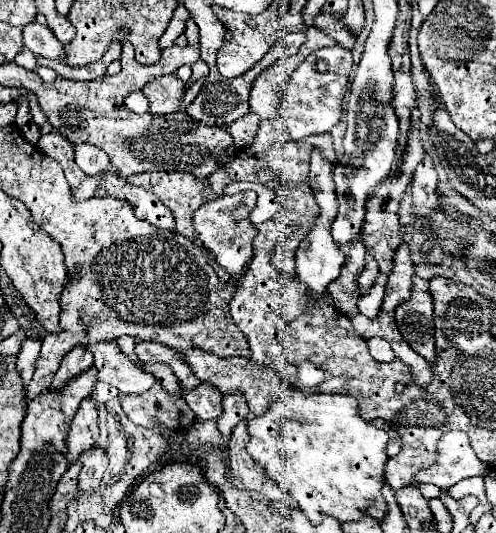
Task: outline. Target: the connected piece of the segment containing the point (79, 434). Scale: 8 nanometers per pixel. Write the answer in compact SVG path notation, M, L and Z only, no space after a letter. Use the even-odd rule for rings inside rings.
M85 397L79 405L79 411L75 415L75 419L71 421L71 429L69 429L69 437L67 437L67 459L73 463L77 461L77 457L89 449L95 439L99 437L99 411L97 411L97 403L91 397Z

